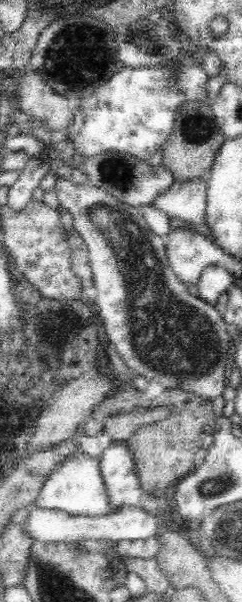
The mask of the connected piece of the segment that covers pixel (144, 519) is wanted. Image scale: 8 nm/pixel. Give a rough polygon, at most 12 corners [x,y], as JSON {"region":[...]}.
{"region":[[28,506],[32,542],[146,540],[168,524],[166,510],[122,506],[108,516],[70,516]]}

